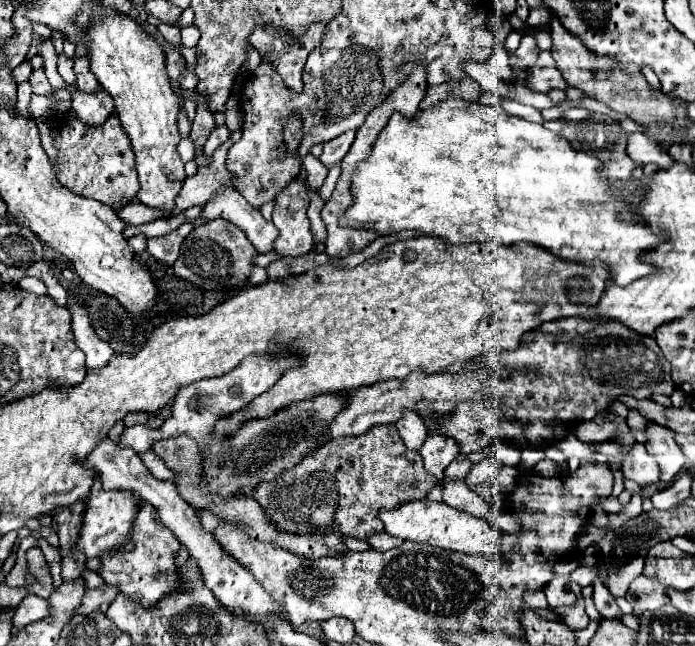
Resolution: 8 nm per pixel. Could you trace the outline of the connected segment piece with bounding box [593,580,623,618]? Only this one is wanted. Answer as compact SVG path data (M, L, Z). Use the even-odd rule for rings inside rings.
M597 580L597 582L593 582L593 588L595 588L593 590L593 600L595 600L595 606L601 612L601 616L603 618L621 618L623 612L619 610L615 598L609 594L605 584Z

